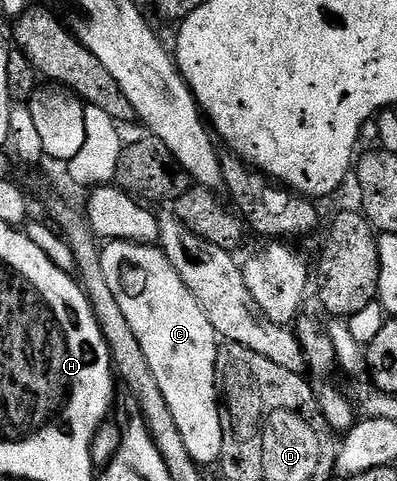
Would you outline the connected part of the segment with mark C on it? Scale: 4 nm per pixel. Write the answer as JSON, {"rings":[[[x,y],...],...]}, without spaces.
{"rings":[[[128,240],[108,241],[101,248],[101,265],[103,278],[107,278],[107,286],[111,289],[111,294],[115,294],[115,302],[119,302],[135,338],[139,338],[139,346],[143,346],[143,355],[151,365],[151,374],[155,374],[155,382],[159,382],[163,398],[167,398],[167,406],[175,418],[175,426],[179,426],[179,434],[183,434],[187,454],[191,454],[191,458],[199,465],[216,465],[223,450],[221,405],[217,391],[219,337],[207,314],[203,314],[203,306],[195,302],[191,290],[187,290],[175,266],[171,266],[160,247],[153,244],[130,244]]]}

